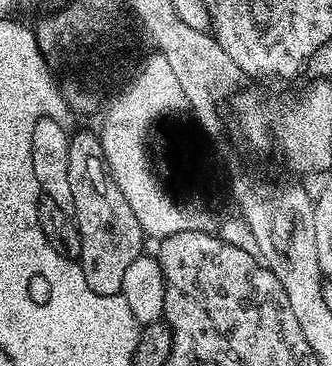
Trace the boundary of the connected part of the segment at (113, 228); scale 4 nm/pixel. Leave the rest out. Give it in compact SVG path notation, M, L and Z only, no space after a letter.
M73 133L68 147L70 192L74 192L72 210L76 227L82 236L82 252L78 261L89 288L98 292L98 296L115 298L122 291L122 280L126 277L130 264L134 264L134 260L145 253L146 237L126 196L118 188L116 175L104 152L101 135Z

